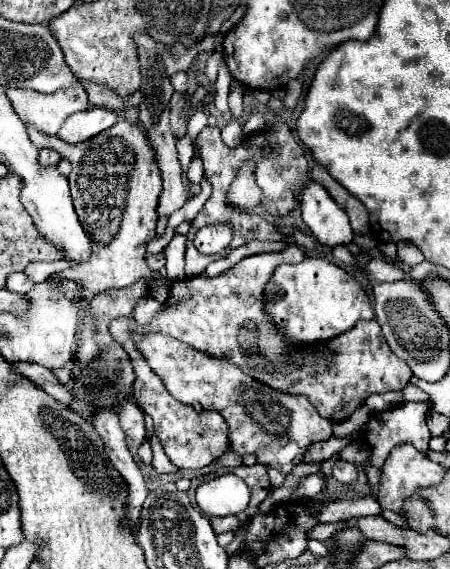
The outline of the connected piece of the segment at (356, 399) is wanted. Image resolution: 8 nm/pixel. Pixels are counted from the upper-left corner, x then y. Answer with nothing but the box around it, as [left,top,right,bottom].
[142,245,412,423]

